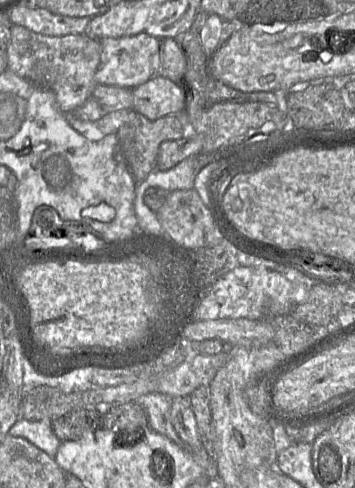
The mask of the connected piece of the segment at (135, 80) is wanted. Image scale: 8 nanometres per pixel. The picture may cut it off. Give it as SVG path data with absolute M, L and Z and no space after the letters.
M140 33L98 40L101 46L101 58L95 73L97 84L133 89L160 74L161 40L159 38Z

